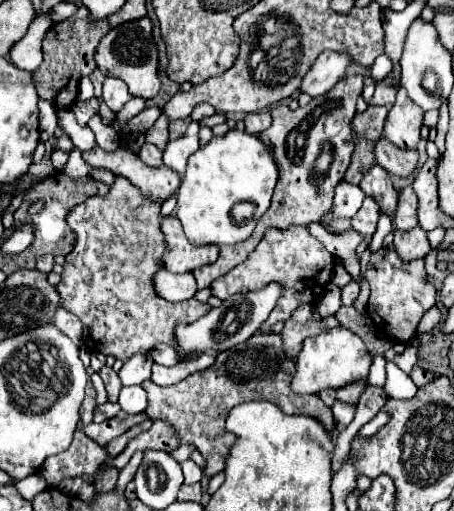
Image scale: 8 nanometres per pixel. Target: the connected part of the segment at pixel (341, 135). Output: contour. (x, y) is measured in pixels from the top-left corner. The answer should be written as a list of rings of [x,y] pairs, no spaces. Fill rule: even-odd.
[[[349,75],[343,81],[339,81],[329,93],[315,97],[305,107],[291,111],[287,105],[279,105],[271,111],[273,125],[265,133],[261,133],[261,141],[265,145],[273,147],[275,159],[281,165],[281,173],[279,173],[279,181],[275,187],[271,207],[263,215],[261,223],[257,223],[253,235],[249,239],[245,239],[243,243],[221,247],[217,263],[209,263],[209,265],[193,271],[199,289],[211,285],[217,277],[225,275],[235,265],[243,263],[247,259],[247,255],[263,239],[267,229],[285,229],[289,225],[305,225],[311,221],[321,221],[321,217],[331,209],[335,185],[343,179],[343,175],[349,167],[351,153],[353,153],[351,121],[353,121],[353,113],[355,113],[355,103],[363,91],[363,81],[365,81],[363,75]],[[321,153],[331,155],[331,163],[329,163],[327,171],[317,171],[317,159],[321,157]]]

